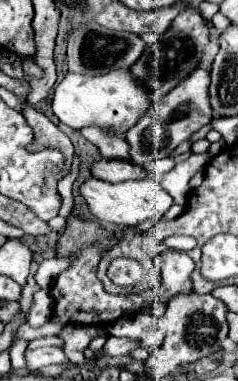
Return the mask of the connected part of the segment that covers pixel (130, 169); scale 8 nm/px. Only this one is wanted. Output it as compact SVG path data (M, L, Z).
M101 157L91 165L91 175L109 183L119 183L127 179L143 179L147 177L147 171L131 161L119 161L119 159L105 159Z

